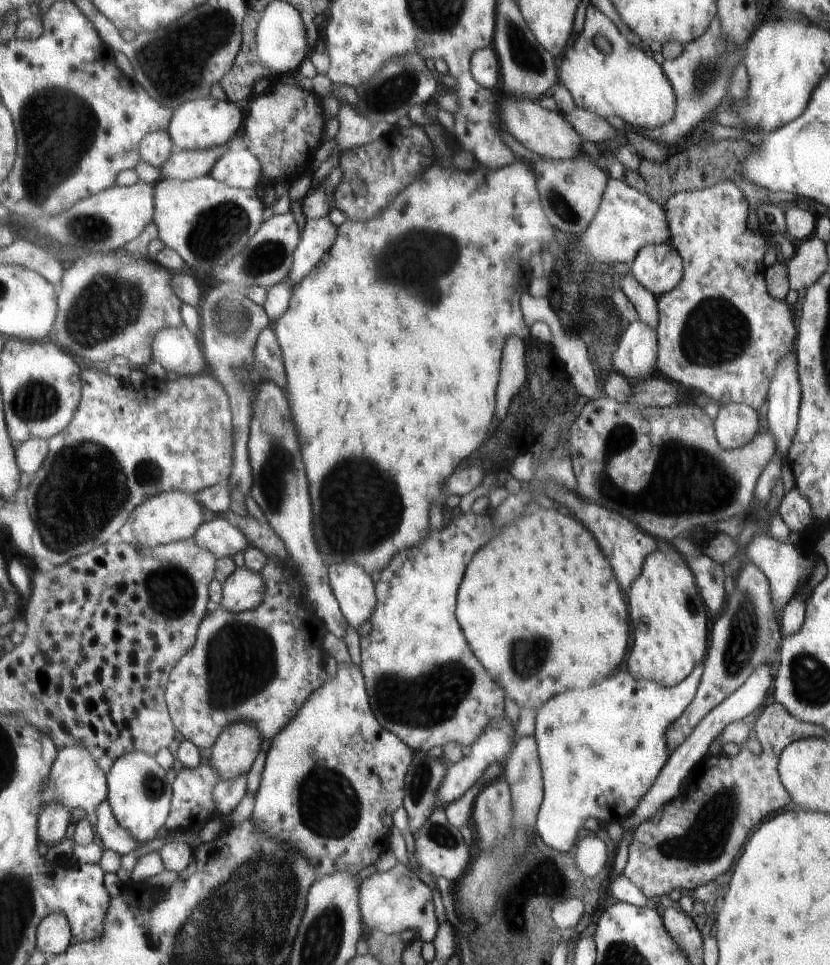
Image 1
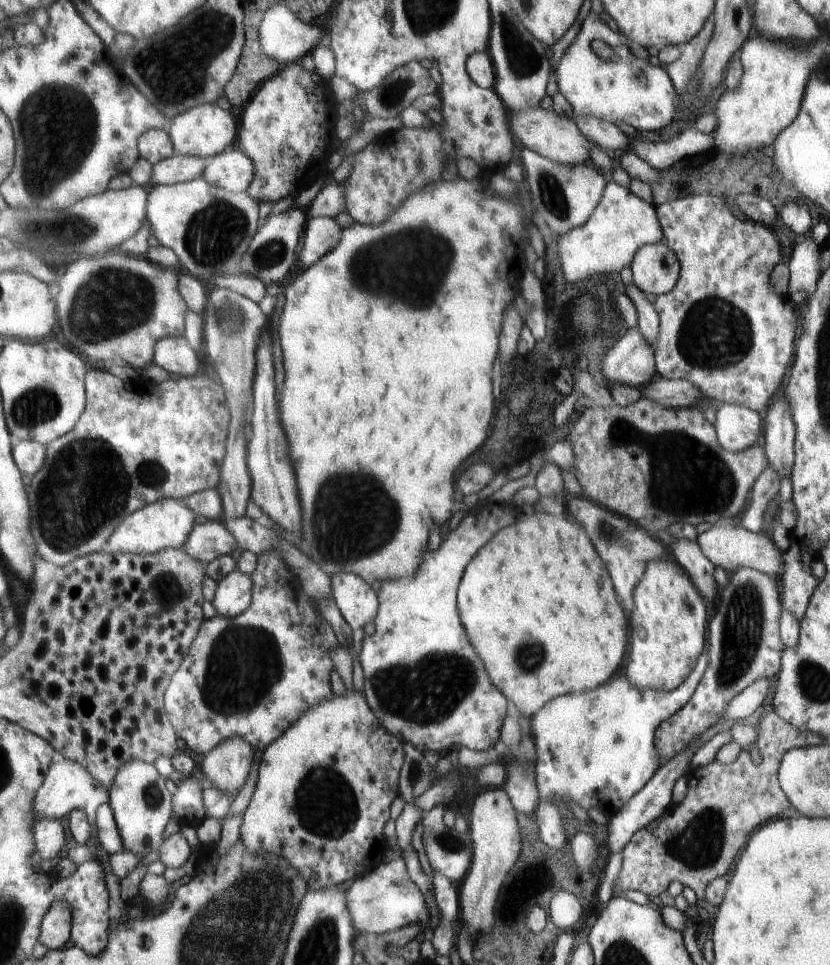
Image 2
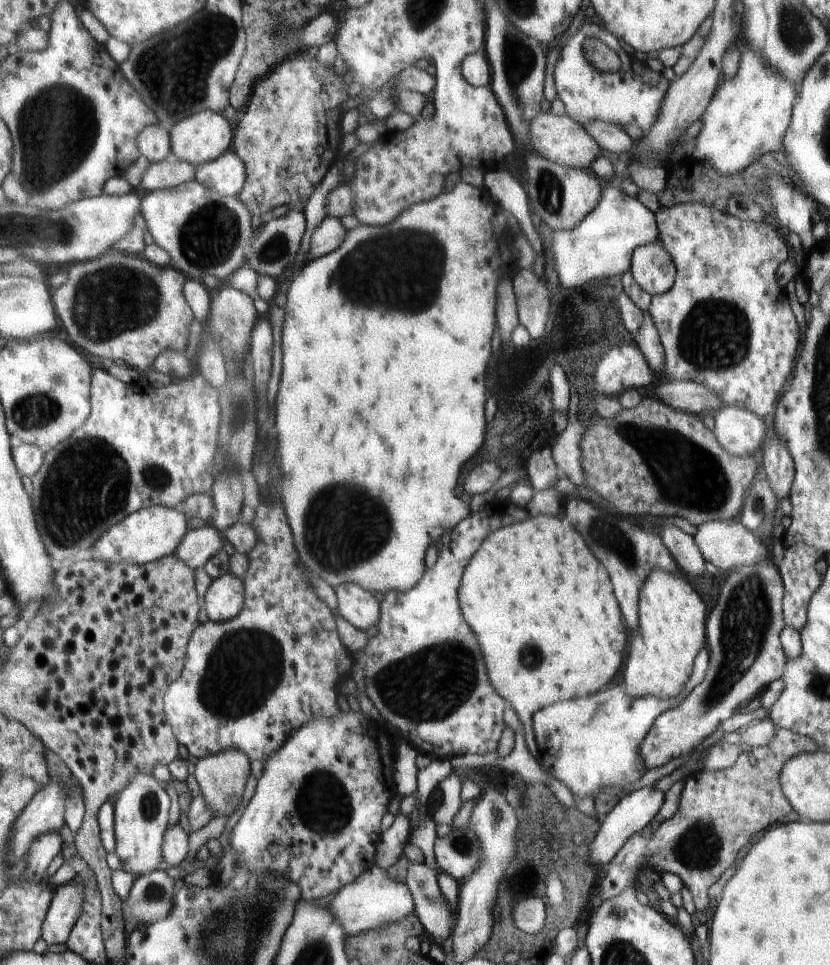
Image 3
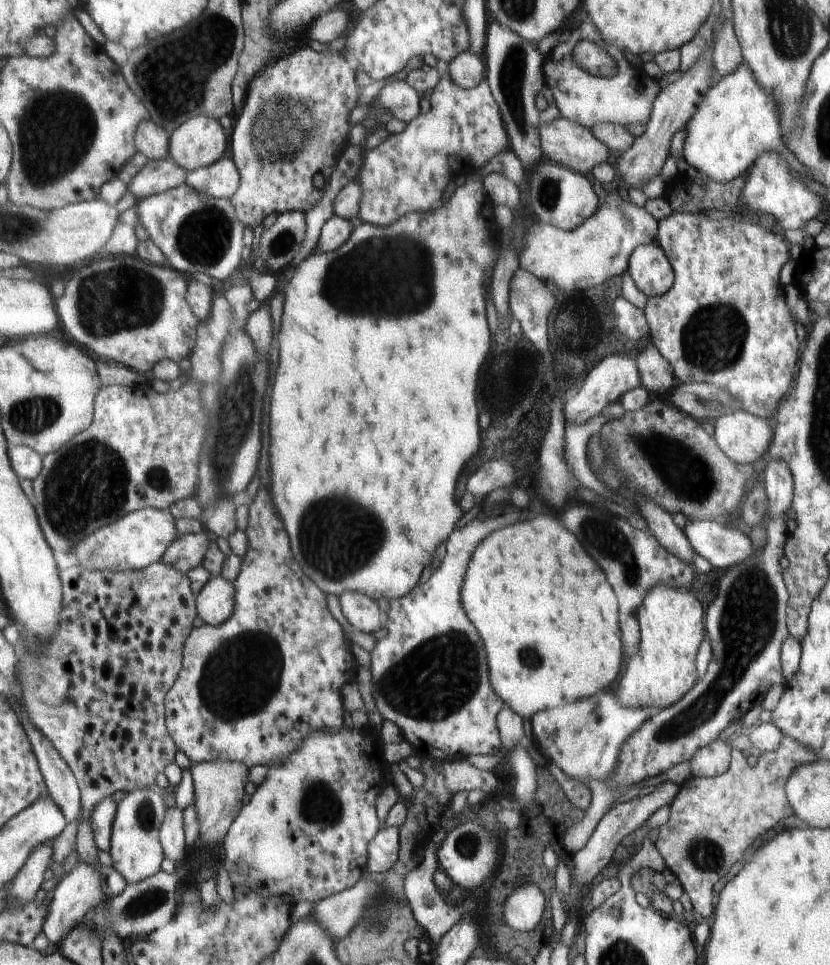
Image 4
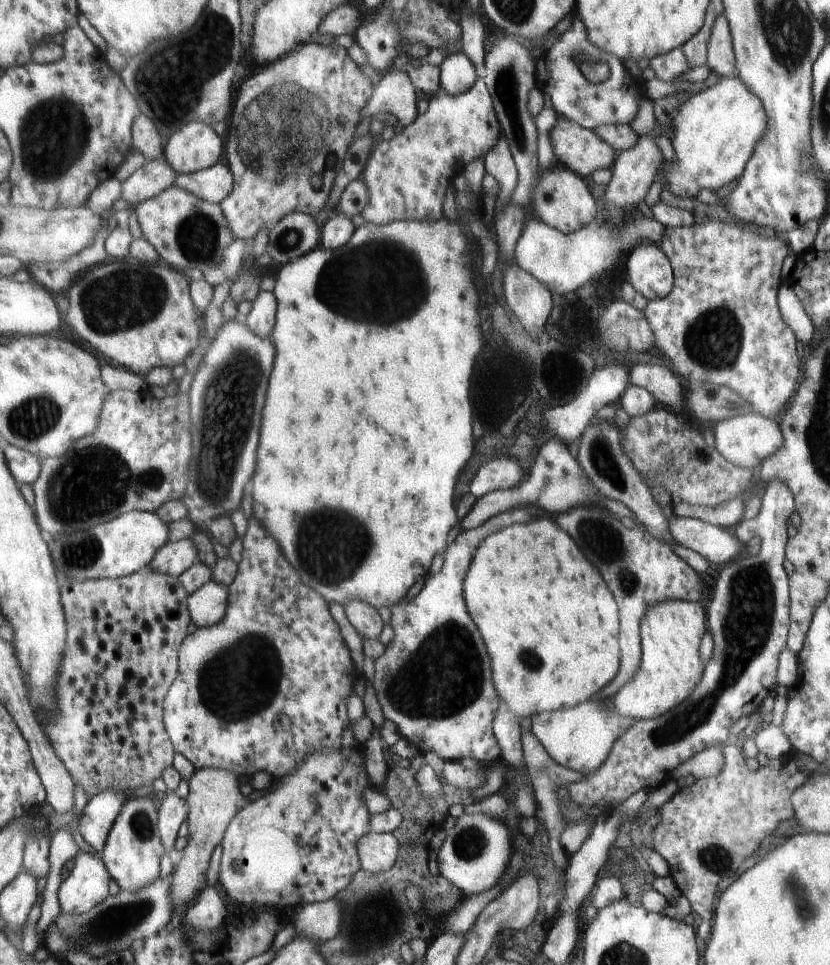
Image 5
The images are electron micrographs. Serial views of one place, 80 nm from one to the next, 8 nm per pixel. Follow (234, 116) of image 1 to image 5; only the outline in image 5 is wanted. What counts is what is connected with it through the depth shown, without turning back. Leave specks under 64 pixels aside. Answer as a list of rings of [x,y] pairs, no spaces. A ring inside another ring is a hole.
[[[191,122],[171,134],[162,152],[162,158],[180,174],[210,168],[220,156],[222,142],[214,127],[199,122]]]

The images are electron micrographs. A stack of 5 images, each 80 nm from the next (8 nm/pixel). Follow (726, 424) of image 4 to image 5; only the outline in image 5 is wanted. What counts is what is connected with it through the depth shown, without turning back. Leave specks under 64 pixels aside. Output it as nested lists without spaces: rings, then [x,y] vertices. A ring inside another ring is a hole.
[[[748,413],[716,423],[714,430],[716,448],[734,466],[745,469],[758,466],[762,460],[772,457],[784,446],[784,434],[774,420],[761,414]]]

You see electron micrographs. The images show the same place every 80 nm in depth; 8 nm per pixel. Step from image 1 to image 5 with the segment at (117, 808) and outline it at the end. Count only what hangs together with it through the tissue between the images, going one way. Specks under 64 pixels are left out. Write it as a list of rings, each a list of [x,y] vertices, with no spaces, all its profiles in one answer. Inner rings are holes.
[[[151,795],[142,798],[131,797],[111,829],[106,849],[100,853],[100,857],[111,873],[111,878],[115,879],[120,887],[120,891],[138,893],[160,877],[160,856],[166,852],[166,847],[159,837],[158,810],[159,807],[154,804]]]

